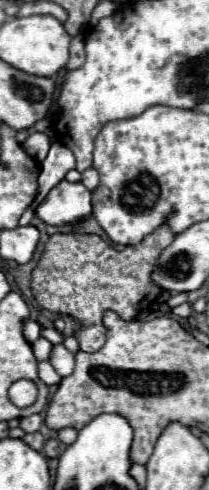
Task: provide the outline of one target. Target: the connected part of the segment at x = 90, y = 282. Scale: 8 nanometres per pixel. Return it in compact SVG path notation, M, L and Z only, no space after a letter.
M161 225L135 247L135 253L119 253L99 235L55 233L45 243L43 255L33 269L31 291L43 309L69 315L79 321L81 327L75 331L75 339L79 341L80 350L93 353L106 341L106 338L102 338L105 311L111 309L125 321L131 321L137 317L137 313L150 310L161 289L149 279L149 275L153 271L153 263L173 241L173 237L175 235L169 231L169 227Z

